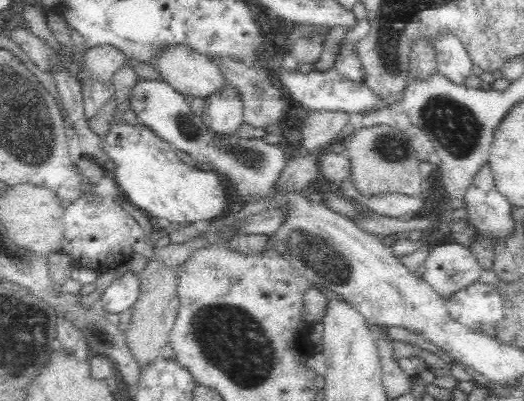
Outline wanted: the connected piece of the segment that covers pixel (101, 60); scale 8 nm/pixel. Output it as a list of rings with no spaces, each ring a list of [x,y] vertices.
[[[95,45],[95,47],[83,50],[84,63],[93,74],[95,81],[100,83],[109,82],[117,69],[127,64],[126,55],[114,45]]]

